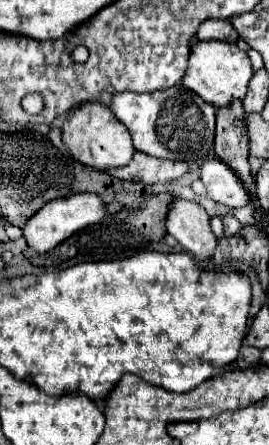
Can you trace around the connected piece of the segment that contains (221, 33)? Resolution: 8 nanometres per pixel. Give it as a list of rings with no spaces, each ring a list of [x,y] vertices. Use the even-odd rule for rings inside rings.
[[[209,19],[209,21],[203,21],[203,23],[199,25],[197,39],[199,39],[199,41],[217,39],[217,41],[235,43],[235,41],[237,41],[237,33],[235,33],[233,25],[231,25],[227,19]]]

